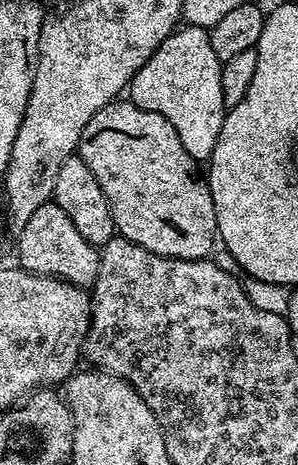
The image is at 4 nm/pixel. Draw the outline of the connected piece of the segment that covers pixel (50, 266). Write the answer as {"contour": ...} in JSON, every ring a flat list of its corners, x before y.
{"contour":[[48,202,40,205,32,217,17,232,18,259,17,262,28,271,41,275,55,275,57,279,66,279,69,283,79,285,93,284,98,275,99,248,94,247,76,229,72,217,60,209,60,205]]}

